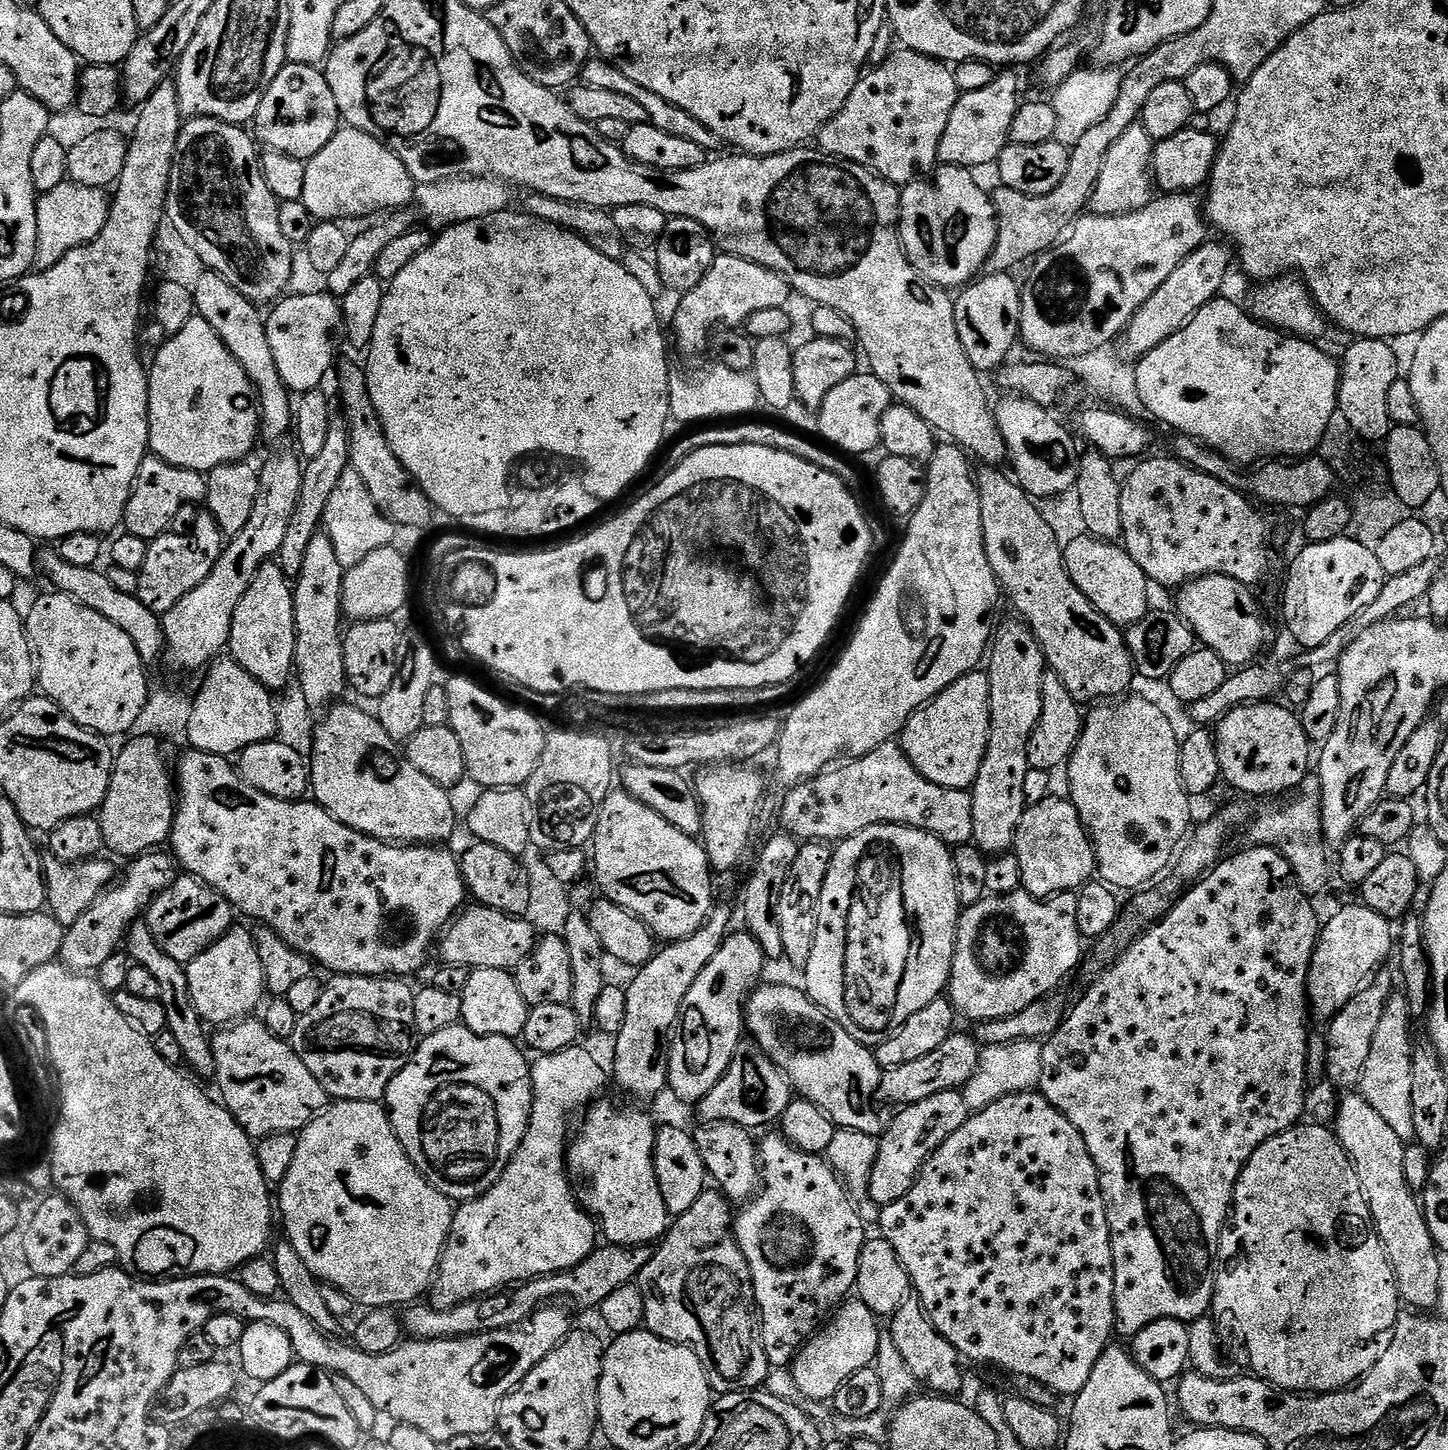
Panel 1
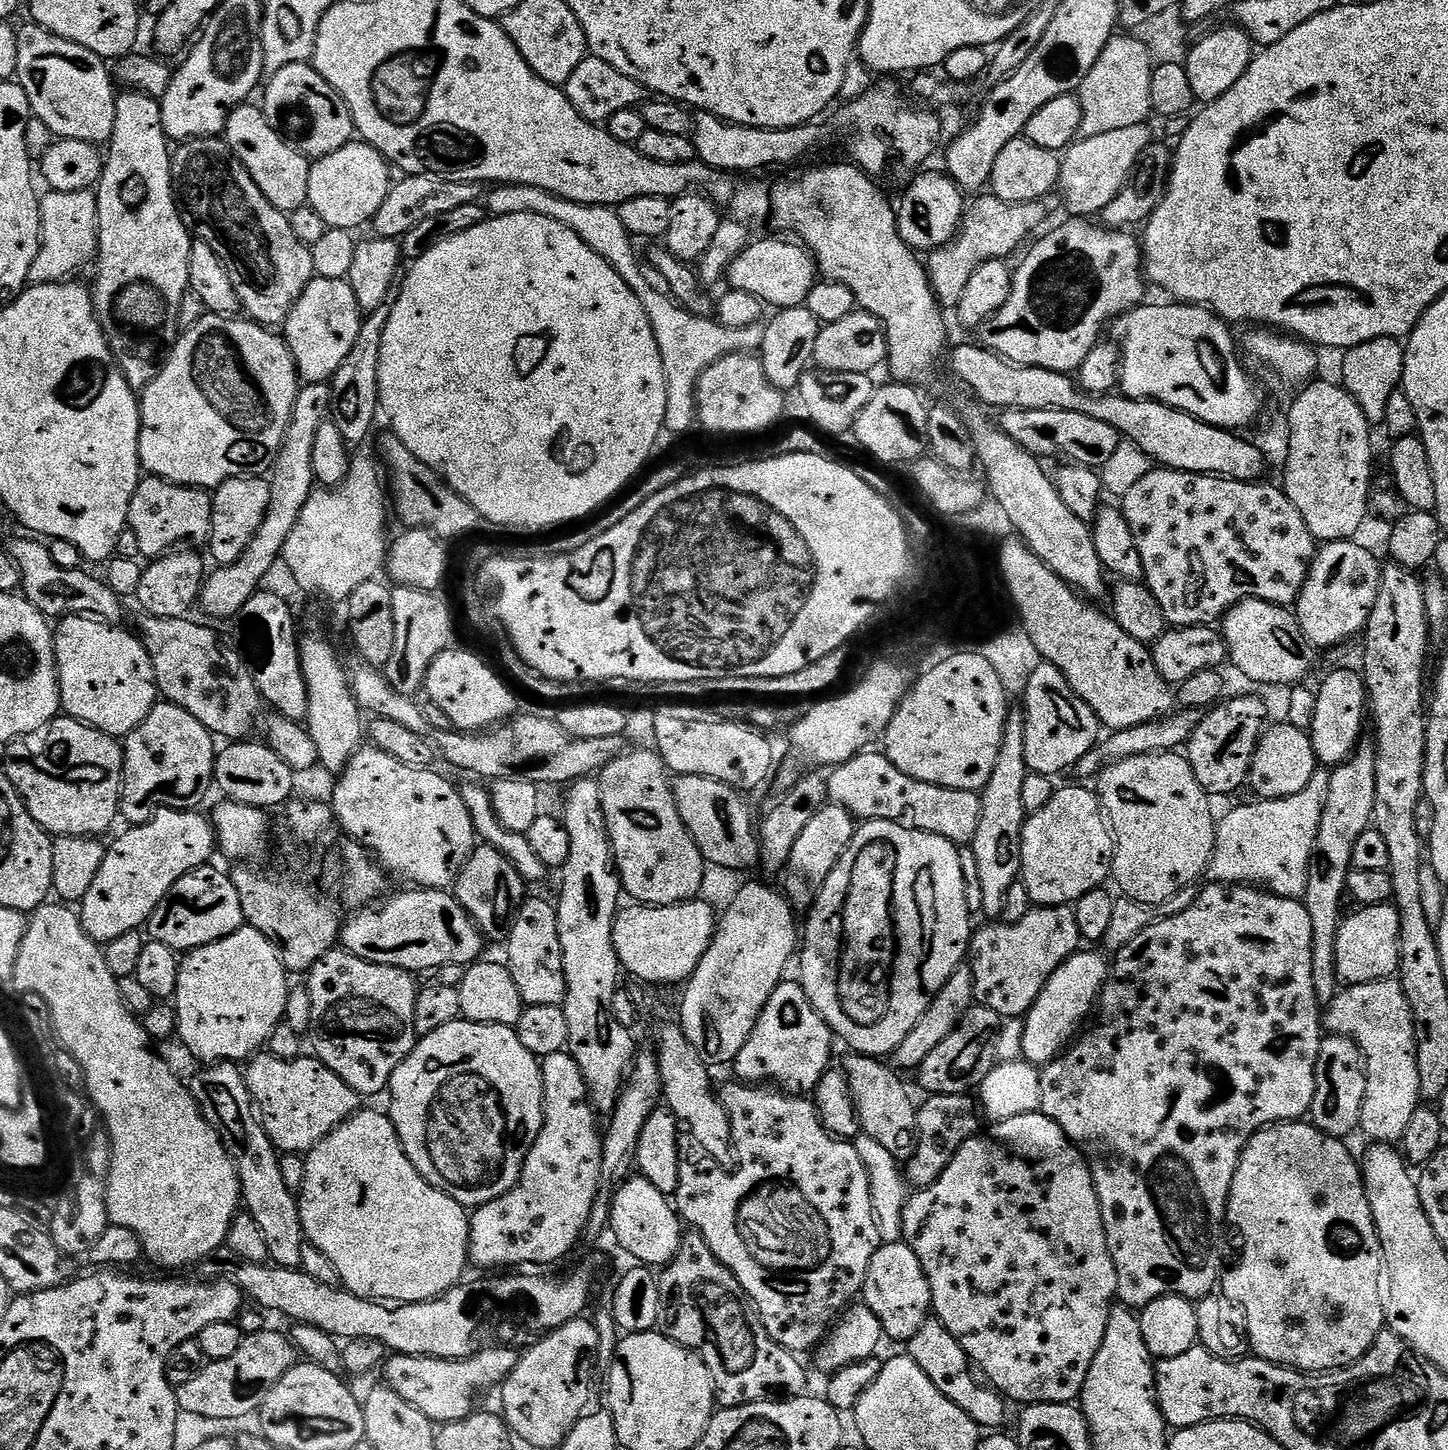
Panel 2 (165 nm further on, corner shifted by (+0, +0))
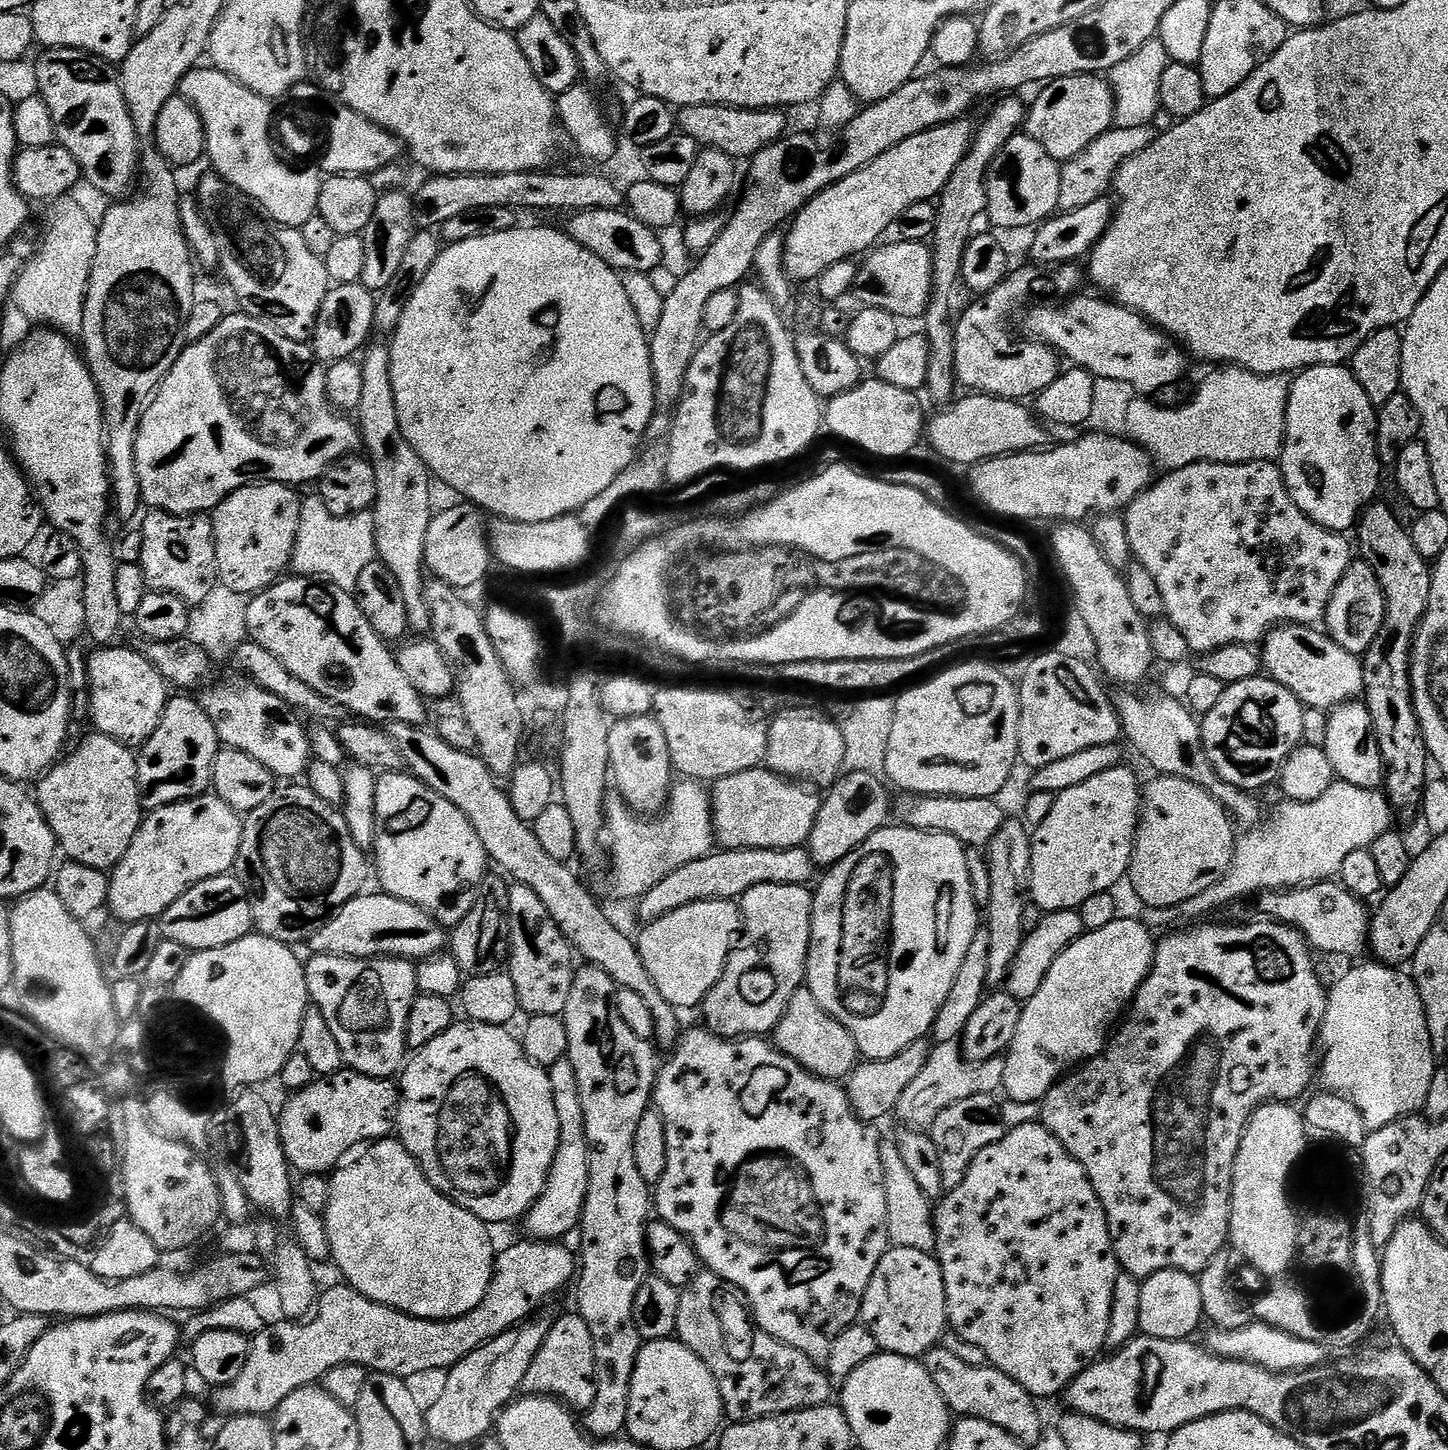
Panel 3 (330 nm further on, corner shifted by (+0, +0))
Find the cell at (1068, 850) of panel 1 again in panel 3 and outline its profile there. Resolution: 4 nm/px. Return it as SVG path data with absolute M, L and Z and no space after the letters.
M1117 766L1110 770L1102 770L1102 774L1094 774L1087 782L1082 782L1082 786L1074 786L1070 790L1059 793L1054 802L1054 810L1050 810L1050 815L1046 817L1046 822L1035 825L1032 837L1032 857L1030 866L1032 867L1032 878L1030 881L1030 900L1031 903L1039 906L1041 913L1057 912L1058 910L1070 910L1071 908L1080 909L1091 895L1111 893L1119 880L1123 881L1128 874L1128 867L1132 861L1132 847L1136 841L1136 825L1140 821L1140 805L1142 803L1142 784L1136 781L1136 776L1125 766Z

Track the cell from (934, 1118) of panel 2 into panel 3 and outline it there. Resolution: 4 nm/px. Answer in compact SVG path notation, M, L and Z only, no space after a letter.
M991 1095L962 1098L962 1102L954 1102L954 1106L946 1106L938 1118L934 1118L930 1135L934 1142L934 1150L938 1150L938 1170L942 1174L942 1186L945 1192L953 1192L962 1186L962 1178L966 1178L966 1170L970 1170L970 1162L986 1146L994 1146L1004 1137L1005 1126L1000 1121L1000 1109Z

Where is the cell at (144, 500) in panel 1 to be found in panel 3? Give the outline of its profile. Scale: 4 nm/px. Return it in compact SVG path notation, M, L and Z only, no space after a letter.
M155 510L147 513L144 525L139 525L142 534L142 558L140 569L146 574L149 589L154 592L169 592L185 600L189 606L202 603L213 587L218 584L216 575L216 543L212 533L212 521L207 515L175 516L169 512Z

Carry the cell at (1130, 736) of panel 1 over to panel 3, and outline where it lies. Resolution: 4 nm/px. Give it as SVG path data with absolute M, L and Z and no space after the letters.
M1157 775L1152 779L1156 780L1145 783L1142 788L1140 821L1136 825L1136 841L1126 880L1132 883L1142 903L1163 910L1186 902L1186 898L1194 898L1194 894L1202 894L1202 890L1210 890L1214 882L1223 878L1234 858L1238 832L1232 817L1202 786L1194 786L1194 782L1177 776Z

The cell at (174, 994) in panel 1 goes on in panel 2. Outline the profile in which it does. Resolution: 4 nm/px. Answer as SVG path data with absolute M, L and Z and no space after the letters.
M232 1062L211 1065L207 1069L208 1080L194 1088L194 1095L200 1105L201 1114L220 1136L224 1149L236 1163L242 1204L247 1215L258 1222L258 1226L262 1226L268 1260L278 1268L299 1269L302 1246L306 1242L300 1217L300 1201L293 1188L286 1186L286 1178L282 1178L281 1153L268 1136L264 1121L258 1115L245 1073L236 1068L239 1067Z

